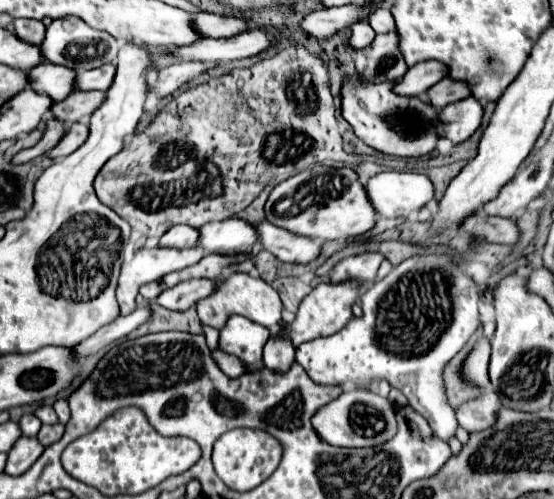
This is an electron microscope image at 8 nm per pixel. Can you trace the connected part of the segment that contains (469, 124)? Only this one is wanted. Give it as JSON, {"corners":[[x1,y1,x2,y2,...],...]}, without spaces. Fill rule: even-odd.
{"corners":[[463,98,455,104,447,104,443,110,439,110,439,122,441,122,439,134,441,138,459,144,479,128,481,116,483,116,483,104,477,104,477,100,473,98]]}

